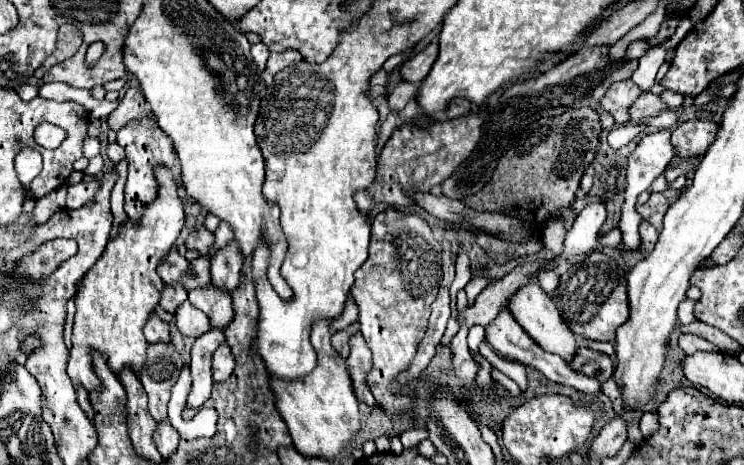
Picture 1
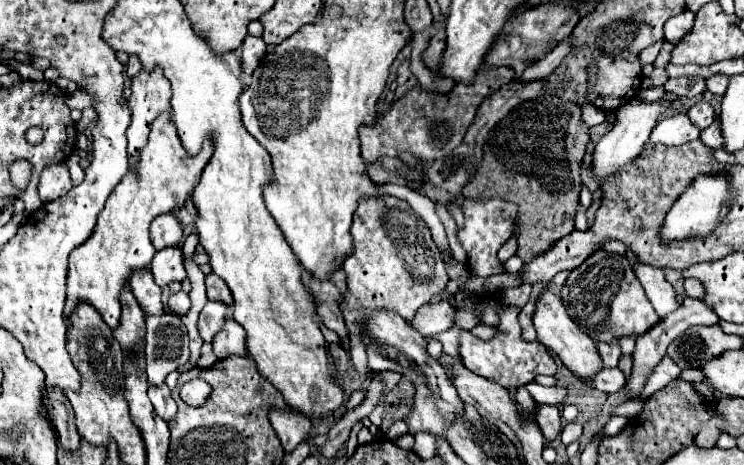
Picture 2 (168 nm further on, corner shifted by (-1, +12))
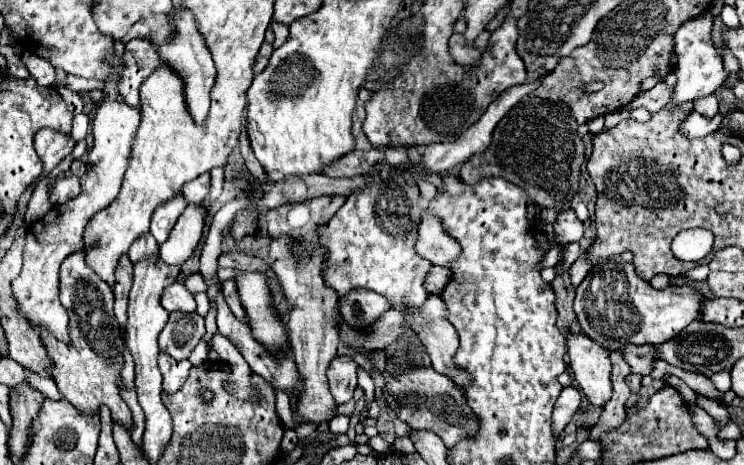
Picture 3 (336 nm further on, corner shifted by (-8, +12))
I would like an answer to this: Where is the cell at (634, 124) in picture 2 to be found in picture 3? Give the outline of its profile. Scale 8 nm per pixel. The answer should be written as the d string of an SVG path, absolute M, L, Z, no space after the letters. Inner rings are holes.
M704 12L702 16L682 24L676 32L676 54L678 54L678 66L676 66L676 76L678 76L678 82L674 86L674 98L672 102L668 104L670 108L680 108L680 104L684 102L692 102L696 98L704 98L704 96L710 96L714 94L728 78L728 70L724 68L724 62L722 62L722 54L714 48L714 42L712 42L712 22L714 22L714 16L710 12Z

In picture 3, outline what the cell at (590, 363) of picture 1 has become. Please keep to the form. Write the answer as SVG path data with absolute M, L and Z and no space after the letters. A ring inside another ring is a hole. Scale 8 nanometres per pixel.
M626 346L622 348L622 356L626 356L626 362L630 364L634 374L648 376L652 372L652 362L656 360L656 346Z

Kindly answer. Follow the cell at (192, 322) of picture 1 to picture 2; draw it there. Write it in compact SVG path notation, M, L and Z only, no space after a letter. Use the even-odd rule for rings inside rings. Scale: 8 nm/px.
M177 292L177 294L171 294L169 296L169 308L177 314L177 316L185 316L191 308L191 300L189 300L189 294L185 292Z

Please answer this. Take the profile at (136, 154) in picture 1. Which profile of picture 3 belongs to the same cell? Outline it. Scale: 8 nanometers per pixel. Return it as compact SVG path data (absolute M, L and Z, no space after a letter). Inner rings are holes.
M134 38L126 44L122 62L124 70L118 74L118 92L130 104L138 108L138 88L142 80L158 68L162 62L148 38Z

